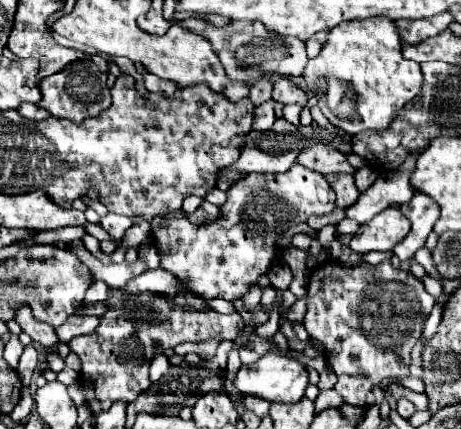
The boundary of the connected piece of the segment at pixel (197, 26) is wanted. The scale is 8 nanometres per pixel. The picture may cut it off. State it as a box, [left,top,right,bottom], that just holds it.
[182,17,308,83]

